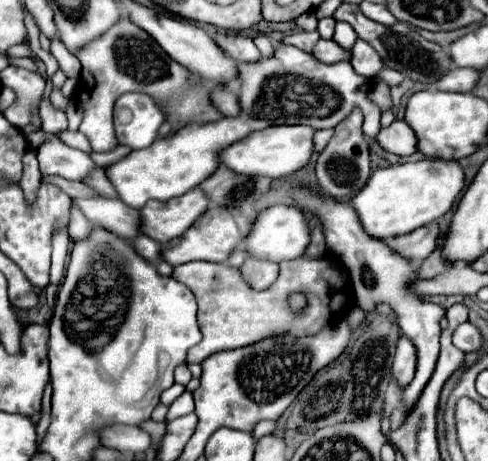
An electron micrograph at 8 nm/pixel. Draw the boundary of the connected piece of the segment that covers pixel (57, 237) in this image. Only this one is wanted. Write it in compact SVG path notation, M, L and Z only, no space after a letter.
M59 227L53 231L51 237L51 245L53 245L53 263L51 263L51 283L57 285L63 277L65 271L65 261L69 255L69 237L67 237L67 227Z

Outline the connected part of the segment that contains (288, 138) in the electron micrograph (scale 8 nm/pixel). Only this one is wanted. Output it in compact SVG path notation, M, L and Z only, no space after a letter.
M275 125L263 131L253 131L245 139L227 147L221 153L221 163L247 177L287 177L309 163L313 155L313 133L315 129L309 125Z

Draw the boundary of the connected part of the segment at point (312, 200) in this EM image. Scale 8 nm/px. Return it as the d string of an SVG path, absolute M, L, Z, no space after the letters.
M303 187L295 189L293 197L299 207L309 209L313 215L319 215L319 219L325 227L327 251L331 251L333 255L339 255L339 261L343 265L347 265L357 305L363 311L375 311L375 307L379 303L387 303L397 313L397 323L401 325L403 335L407 335L411 341L415 341L417 373L405 389L405 403L407 403L407 409L411 409L435 369L435 363L439 357L439 333L441 333L439 319L445 315L445 309L441 305L421 301L421 297L411 291L411 283L415 279L419 265L413 261L407 261L407 257L395 253L387 245L385 239L375 239L375 237L367 235L367 231L363 229L363 225L359 221L359 215L355 215L355 209L351 205L339 203L333 199L323 199L321 195L315 195Z

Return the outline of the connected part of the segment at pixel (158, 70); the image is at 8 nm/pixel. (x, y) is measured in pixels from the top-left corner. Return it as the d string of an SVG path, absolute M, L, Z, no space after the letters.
M127 17L119 21L119 25L113 25L105 35L89 43L85 49L79 51L79 61L83 65L81 71L81 89L85 109L85 117L81 121L79 131L87 135L93 151L111 151L115 149L117 137L113 131L113 105L119 99L119 95L127 91L141 91L155 97L159 107L163 111L169 111L169 123L175 125L179 121L183 123L197 123L197 121L217 121L223 115L211 105L209 91L205 85L195 81L195 77L183 69L177 61L171 61L167 53L157 45L155 39L151 39L149 33L133 25Z

